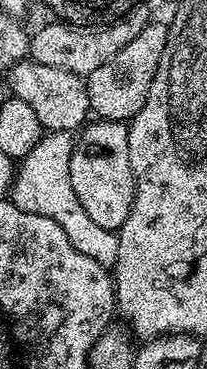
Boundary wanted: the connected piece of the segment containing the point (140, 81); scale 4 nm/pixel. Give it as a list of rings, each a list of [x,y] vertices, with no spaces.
[[[154,20],[127,47],[115,51],[107,63],[95,67],[85,78],[89,108],[100,120],[130,122],[135,114],[147,103],[151,83],[155,83],[155,71],[159,71],[159,59],[163,59],[163,47],[167,47],[169,26],[163,20]]]

